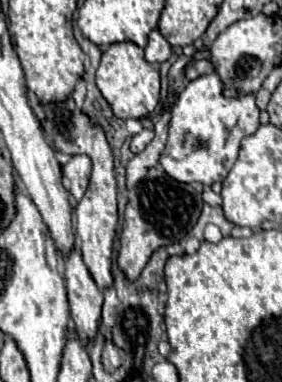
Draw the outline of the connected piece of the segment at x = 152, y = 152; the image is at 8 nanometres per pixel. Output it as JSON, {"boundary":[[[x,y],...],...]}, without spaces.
{"boundary":[[[169,111],[161,115],[161,119],[155,123],[155,139],[145,147],[145,151],[137,153],[129,165],[127,165],[127,189],[133,189],[143,177],[145,173],[155,167],[159,163],[159,155],[165,147],[167,141],[167,125],[169,125]]]}

